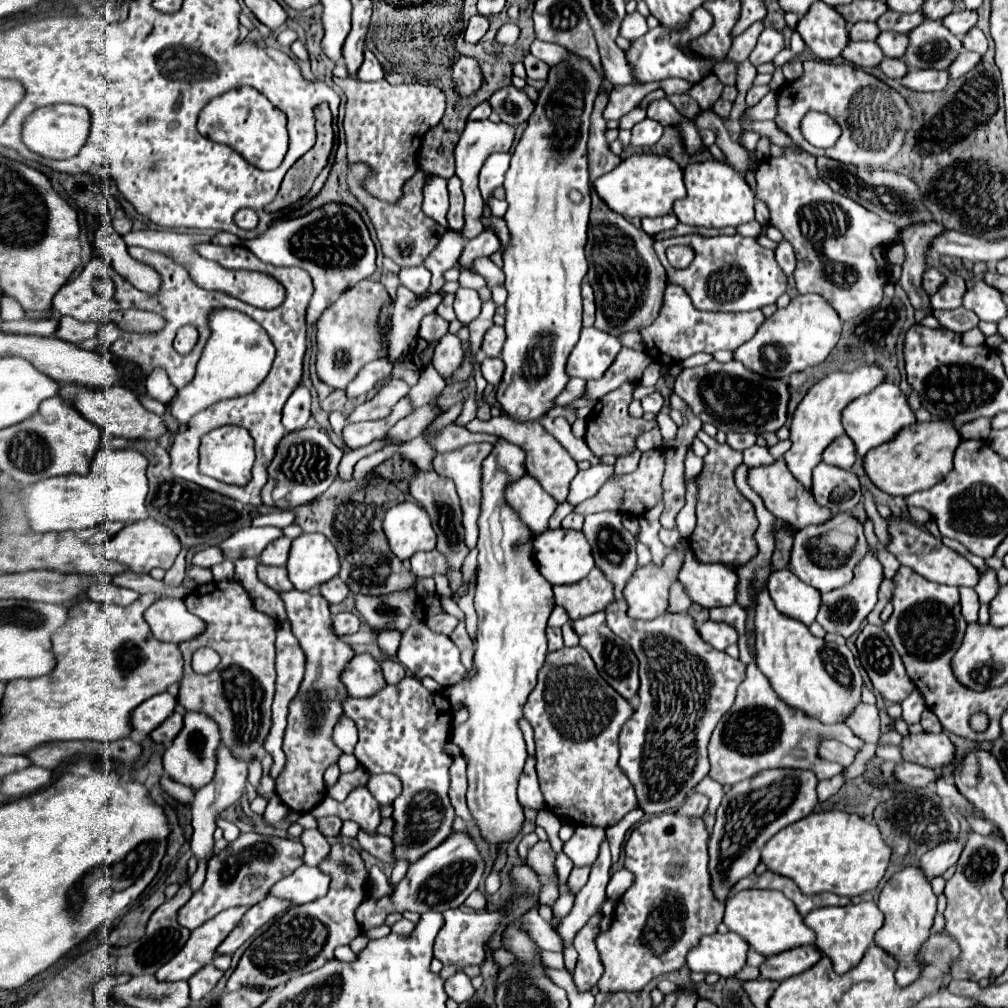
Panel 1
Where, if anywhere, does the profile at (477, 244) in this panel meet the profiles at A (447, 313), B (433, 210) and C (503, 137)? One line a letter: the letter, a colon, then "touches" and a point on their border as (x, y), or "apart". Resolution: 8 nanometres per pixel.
A: apart
B: apart
C: touches (477, 234)

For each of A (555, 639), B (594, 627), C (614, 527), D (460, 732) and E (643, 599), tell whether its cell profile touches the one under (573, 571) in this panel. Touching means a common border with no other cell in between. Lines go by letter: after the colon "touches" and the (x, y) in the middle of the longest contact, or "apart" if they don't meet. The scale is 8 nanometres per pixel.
A: apart
B: apart
C: touches (589, 547)
D: touches (536, 563)
E: apart

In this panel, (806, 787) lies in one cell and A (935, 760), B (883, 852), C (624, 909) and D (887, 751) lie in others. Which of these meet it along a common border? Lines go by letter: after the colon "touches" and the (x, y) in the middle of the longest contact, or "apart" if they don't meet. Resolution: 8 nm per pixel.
A: apart
B: touches (782, 830)
C: touches (710, 875)
D: apart

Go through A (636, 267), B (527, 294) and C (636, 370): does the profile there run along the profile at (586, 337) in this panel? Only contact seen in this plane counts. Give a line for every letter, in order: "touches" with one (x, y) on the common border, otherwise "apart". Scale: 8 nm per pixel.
A: touches (606, 332)
B: touches (571, 352)
C: touches (607, 368)

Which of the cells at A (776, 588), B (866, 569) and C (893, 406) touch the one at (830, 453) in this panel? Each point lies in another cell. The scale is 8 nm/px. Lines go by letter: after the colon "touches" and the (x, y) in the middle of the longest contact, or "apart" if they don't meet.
A: apart
B: apart
C: touches (852, 442)

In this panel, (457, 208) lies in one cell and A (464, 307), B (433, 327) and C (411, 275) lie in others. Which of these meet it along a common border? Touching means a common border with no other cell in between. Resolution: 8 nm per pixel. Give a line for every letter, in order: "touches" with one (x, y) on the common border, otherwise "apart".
A: apart
B: apart
C: apart

